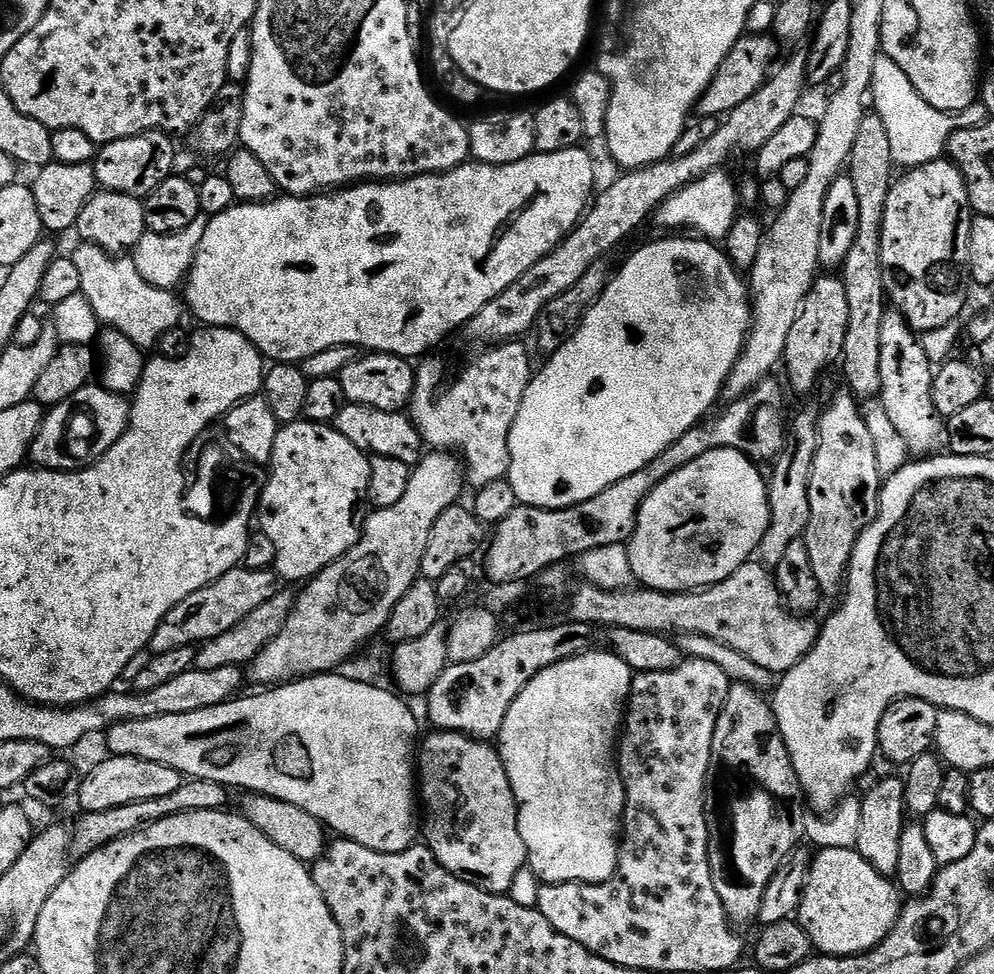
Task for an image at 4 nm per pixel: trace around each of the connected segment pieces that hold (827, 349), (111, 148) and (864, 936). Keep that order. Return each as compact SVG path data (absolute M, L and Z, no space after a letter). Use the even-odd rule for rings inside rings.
M817 275L802 302L798 318L794 318L790 338L786 338L782 370L784 368L788 375L786 384L793 393L810 391L815 386L816 379L823 374L824 367L841 359L849 322L850 305L846 302L846 286L842 286L839 275Z
M143 132L103 145L94 161L97 185L106 192L146 198L177 171L176 148L172 140L173 137L167 132Z
M822 848L812 857L798 922L812 940L813 949L825 956L853 956L868 952L896 925L902 907L897 885L883 876L855 848Z

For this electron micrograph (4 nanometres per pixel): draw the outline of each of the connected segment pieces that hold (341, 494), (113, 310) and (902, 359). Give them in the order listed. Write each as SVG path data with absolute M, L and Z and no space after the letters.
M303 418L294 421L293 424L285 424L279 429L277 441L274 442L274 450L270 461L270 469L272 473L267 473L267 484L260 492L260 500L258 505L258 528L266 534L266 538L271 538L274 547L278 550L275 571L278 573L279 579L284 580L301 580L307 582L316 576L322 570L326 570L326 566L330 566L334 562L338 562L342 557L346 556L351 548L360 541L360 533L362 531L362 512L360 516L360 503L365 503L368 487L370 486L370 466L372 461L368 453L358 450L358 446L354 446L354 442L349 442L343 434L338 434L338 430L332 424L315 424Z
M80 242L77 245L77 248L70 252L70 258L74 262L74 266L78 266L80 294L89 300L93 313L97 315L101 325L105 329L120 332L126 338L130 338L130 342L134 342L134 346L138 346L141 350L149 350L148 348L154 347L179 322L180 308L182 312L181 297L179 300L175 291L150 286L150 282L146 282L146 278L142 278L142 274L138 274L135 259L124 254L110 253L104 248L99 248L97 244Z
M895 310L885 311L882 318L880 373L882 374L882 382L878 397L879 404L885 408L887 417L890 418L891 422L894 422L898 433L902 434L909 453L916 458L927 458L933 455L937 451L936 443L939 440L941 443L942 440L942 420L934 410L932 394L934 365L927 357L926 350L923 349L921 337L913 332L904 315Z

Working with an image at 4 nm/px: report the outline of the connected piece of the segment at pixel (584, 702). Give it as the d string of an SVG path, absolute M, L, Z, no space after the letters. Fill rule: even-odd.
M589 650L581 656L558 662L546 670L542 670L518 694L506 714L506 722L502 722L502 730L498 737L498 751L506 774L510 778L512 793L516 799L518 810L518 830L522 834L522 842L526 842L528 851L527 867L544 884L601 884L611 880L616 872L620 857L620 842L622 839L622 821L624 819L624 783L620 777L618 763L618 737L622 732L622 721L626 716L626 705L632 694L633 671L615 652Z

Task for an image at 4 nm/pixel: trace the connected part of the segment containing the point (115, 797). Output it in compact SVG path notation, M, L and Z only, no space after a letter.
M109 755L108 760L96 764L87 773L83 773L80 782L78 804L84 812L114 810L114 806L130 806L130 802L146 802L146 798L162 798L165 794L174 794L182 786L185 776L162 762L146 762L142 758Z

